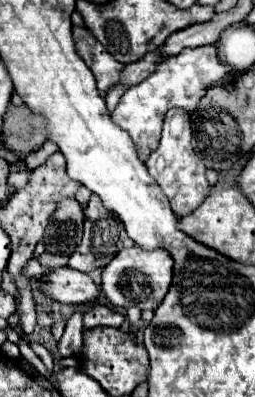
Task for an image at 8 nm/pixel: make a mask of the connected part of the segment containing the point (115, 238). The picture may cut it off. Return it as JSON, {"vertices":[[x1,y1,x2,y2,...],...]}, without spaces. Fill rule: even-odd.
{"vertices":[[90,196,90,200,86,204,82,204,82,212,84,212,84,238,78,246,78,252,74,252,68,260,70,268,80,270,80,272,92,272,96,268,104,268,122,248,134,246,134,242,126,234,120,218,116,214,108,212,98,196]]}

